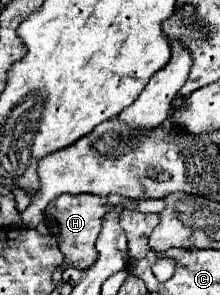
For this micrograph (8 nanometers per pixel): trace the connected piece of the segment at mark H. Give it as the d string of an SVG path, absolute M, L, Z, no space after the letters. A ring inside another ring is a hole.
M62 194L58 200L54 200L48 208L46 208L46 220L50 222L50 230L54 232L58 246L64 254L64 264L62 268L88 268L94 260L96 260L96 236L100 232L100 222L102 216L110 210L110 204L106 202L106 198L100 196L90 196L90 194L82 194L82 196L68 196Z

